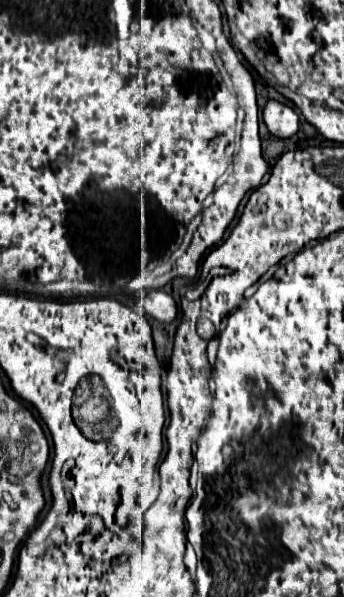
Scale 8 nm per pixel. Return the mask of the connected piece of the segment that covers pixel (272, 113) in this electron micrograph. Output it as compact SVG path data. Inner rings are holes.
M268 101L264 107L264 123L268 131L278 139L288 139L298 133L298 115L284 103Z

